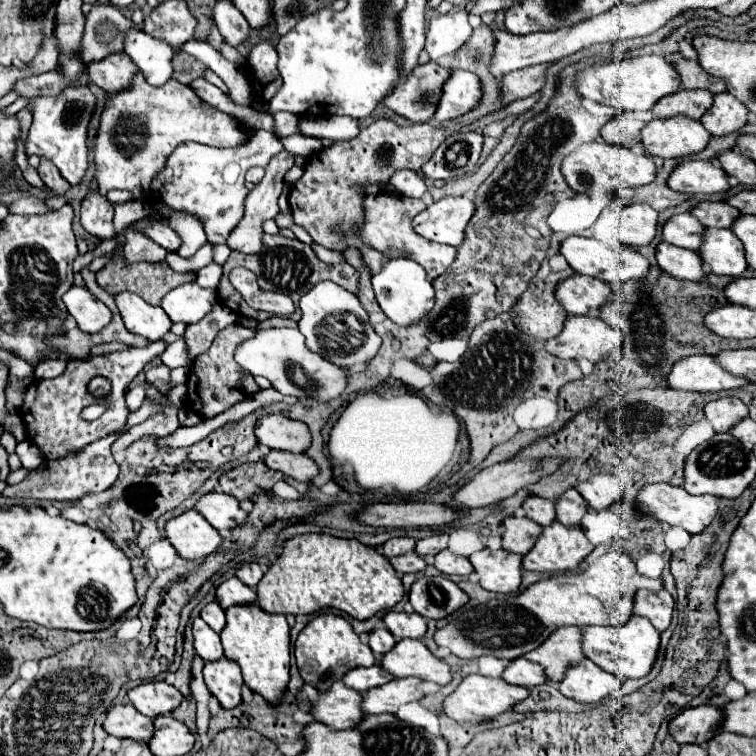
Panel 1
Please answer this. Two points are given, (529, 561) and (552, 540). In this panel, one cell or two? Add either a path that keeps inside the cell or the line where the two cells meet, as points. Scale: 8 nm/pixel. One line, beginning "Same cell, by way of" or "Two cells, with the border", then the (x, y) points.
Same cell, by way of (528, 563), (534, 566)

